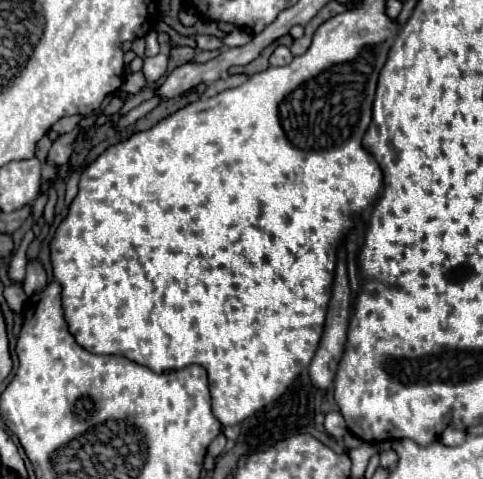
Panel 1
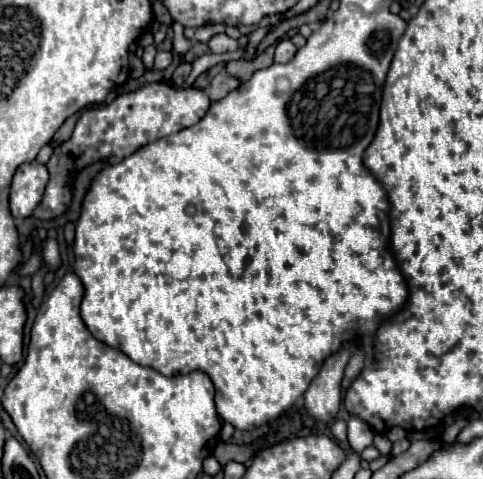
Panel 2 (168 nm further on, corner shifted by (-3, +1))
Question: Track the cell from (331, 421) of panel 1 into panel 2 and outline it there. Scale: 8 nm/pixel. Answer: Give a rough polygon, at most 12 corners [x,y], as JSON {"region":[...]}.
{"region":[[335,420],[331,434],[337,442],[347,442],[347,424]]}

